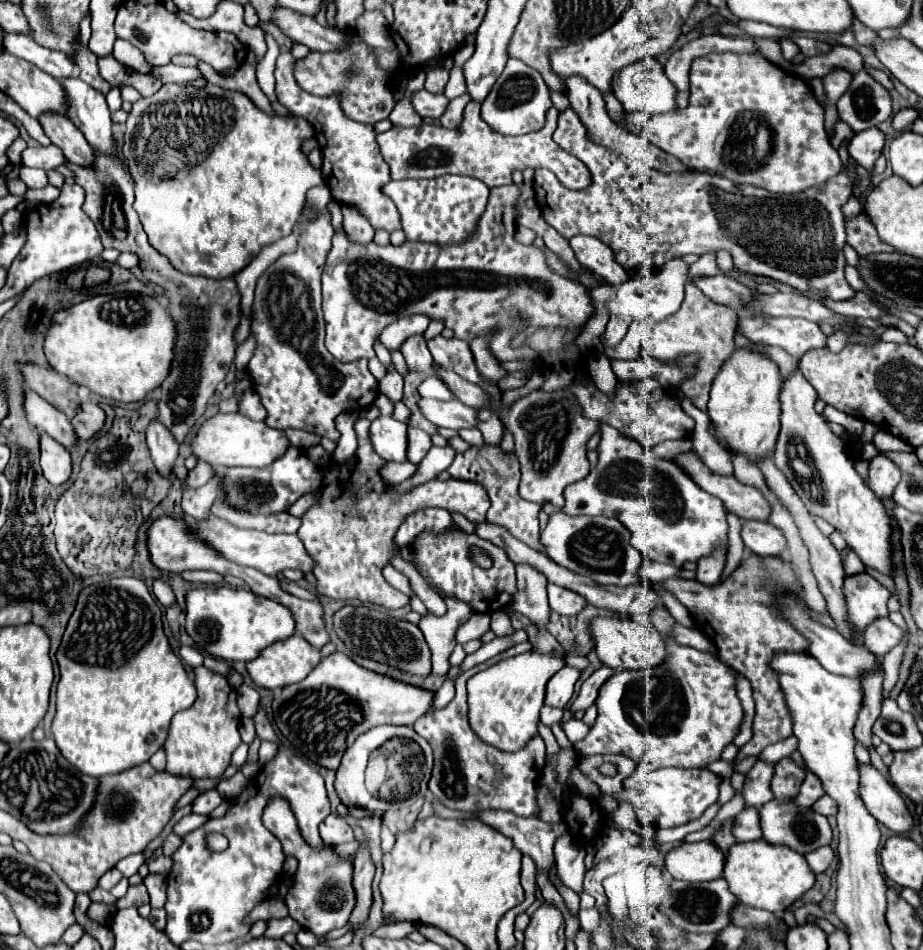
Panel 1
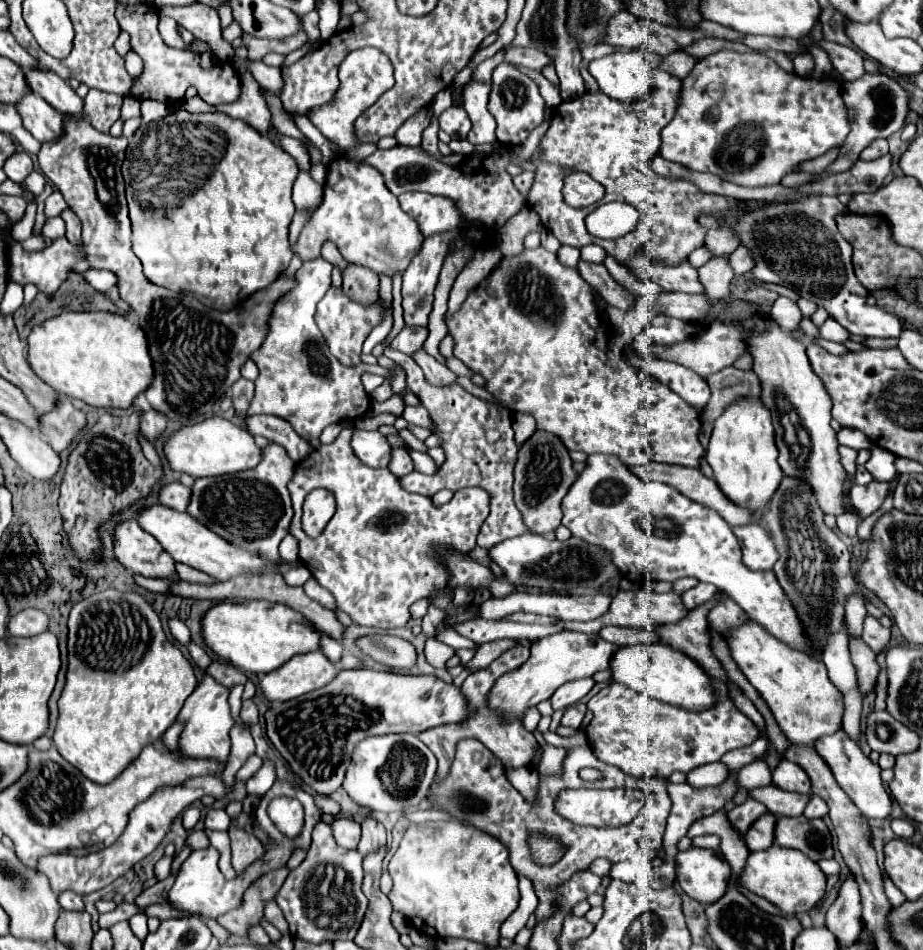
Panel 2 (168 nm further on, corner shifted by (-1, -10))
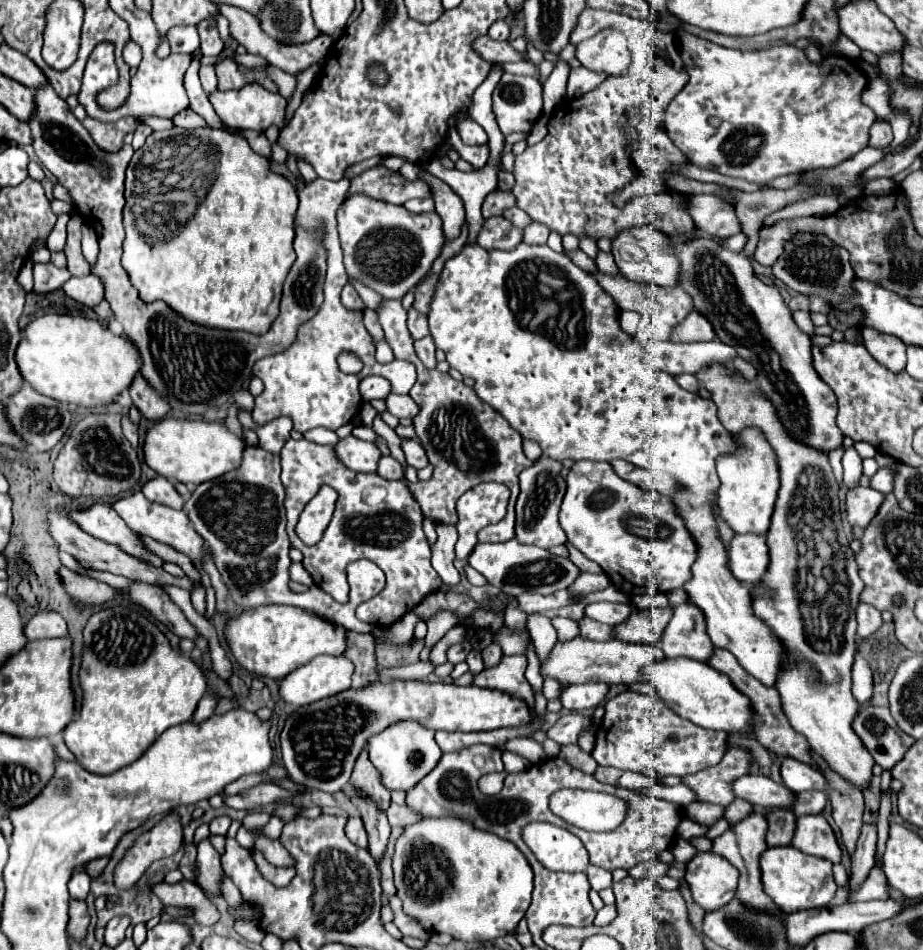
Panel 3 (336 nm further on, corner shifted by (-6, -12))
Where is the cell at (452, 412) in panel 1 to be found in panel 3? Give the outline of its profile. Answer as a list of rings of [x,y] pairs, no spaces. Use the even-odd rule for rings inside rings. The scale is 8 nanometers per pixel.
[[[389,395],[387,397],[387,411],[391,413],[391,415],[395,415],[395,417],[409,417],[409,419],[413,419],[413,417],[417,417],[417,413],[419,413],[419,407],[417,407],[417,403],[409,397],[409,395]]]

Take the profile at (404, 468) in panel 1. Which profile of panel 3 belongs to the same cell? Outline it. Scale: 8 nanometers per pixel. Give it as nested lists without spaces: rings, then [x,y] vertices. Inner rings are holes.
[[[381,299],[377,309],[379,323],[385,331],[385,339],[395,353],[395,359],[411,361],[417,367],[417,383],[409,391],[413,401],[419,405],[419,415],[413,419],[417,437],[427,451],[429,463],[435,467],[433,477],[429,481],[407,483],[413,497],[419,501],[423,515],[433,517],[439,523],[455,525],[458,519],[456,503],[459,497],[483,481],[501,481],[509,487],[509,513],[497,525],[489,525],[479,533],[479,543],[499,543],[515,537],[516,513],[515,505],[519,495],[519,473],[531,465],[531,461],[523,455],[521,435],[503,421],[491,405],[479,401],[477,393],[461,381],[455,381],[449,373],[441,373],[437,369],[429,371],[423,367],[419,357],[415,355],[411,335],[407,331],[407,311],[401,307],[399,299]]]

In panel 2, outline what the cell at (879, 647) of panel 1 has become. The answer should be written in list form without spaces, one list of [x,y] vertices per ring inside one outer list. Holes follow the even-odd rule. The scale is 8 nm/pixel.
[[[868,615],[868,617],[864,619],[862,639],[864,639],[864,643],[866,643],[874,653],[880,653],[880,651],[888,645],[890,629],[882,627],[882,625],[878,623],[878,619],[874,619],[872,615]]]

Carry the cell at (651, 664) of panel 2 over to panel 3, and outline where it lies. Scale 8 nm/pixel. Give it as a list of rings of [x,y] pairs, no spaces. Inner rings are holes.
[[[675,657],[649,665],[647,669],[643,669],[643,675],[649,677],[649,683],[655,687],[657,695],[667,707],[699,727],[725,733],[753,729],[753,711],[749,699],[731,685],[727,675],[715,671],[707,663],[687,657]]]

